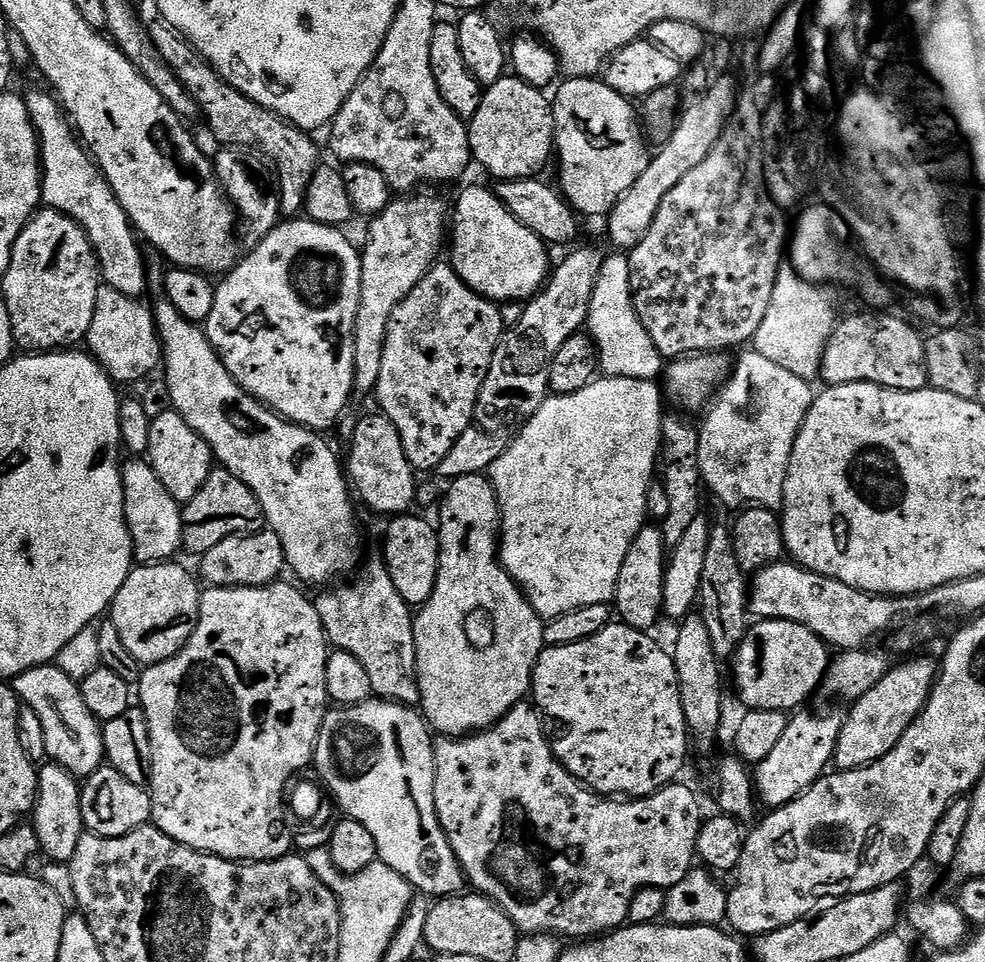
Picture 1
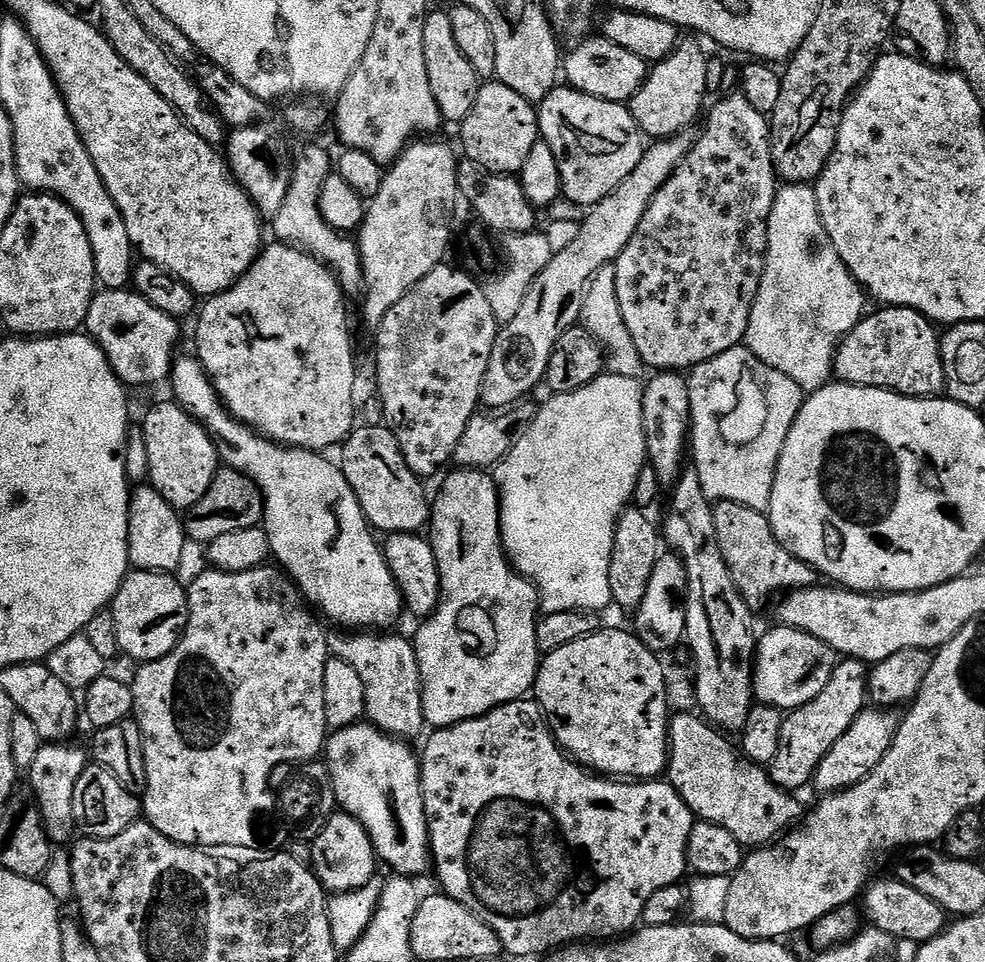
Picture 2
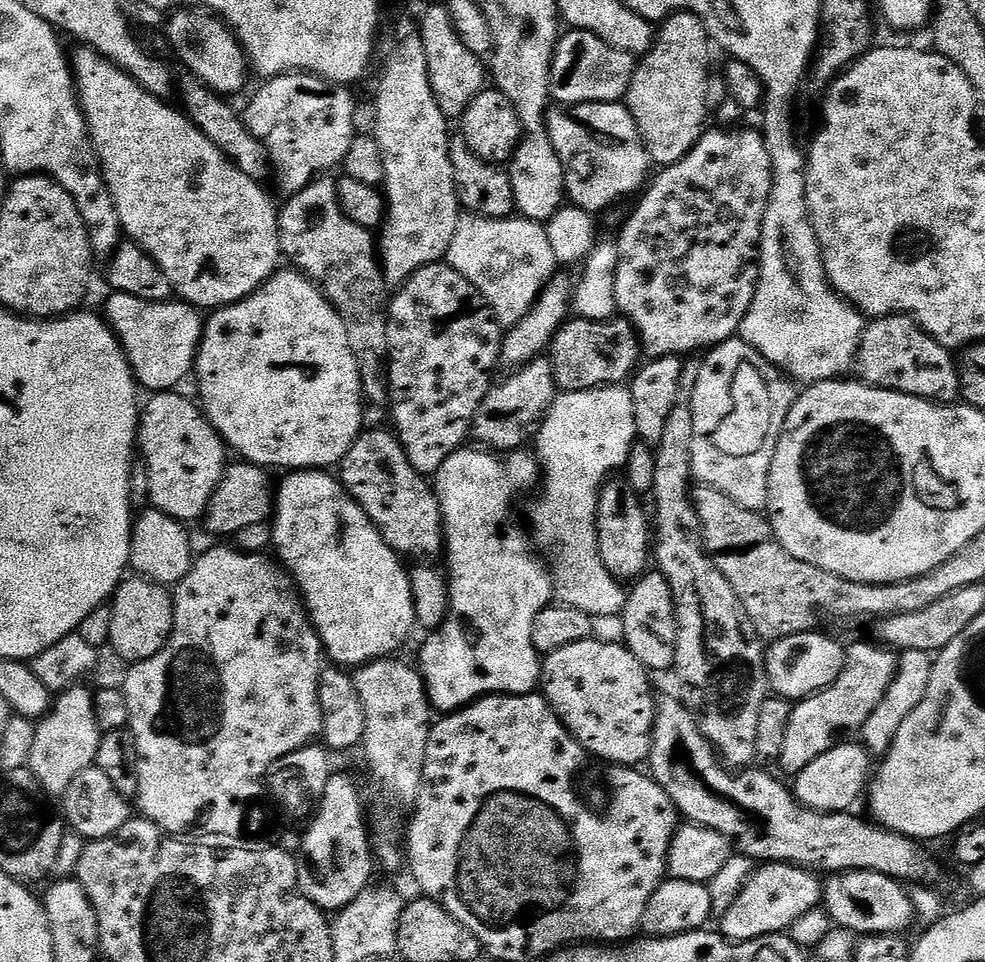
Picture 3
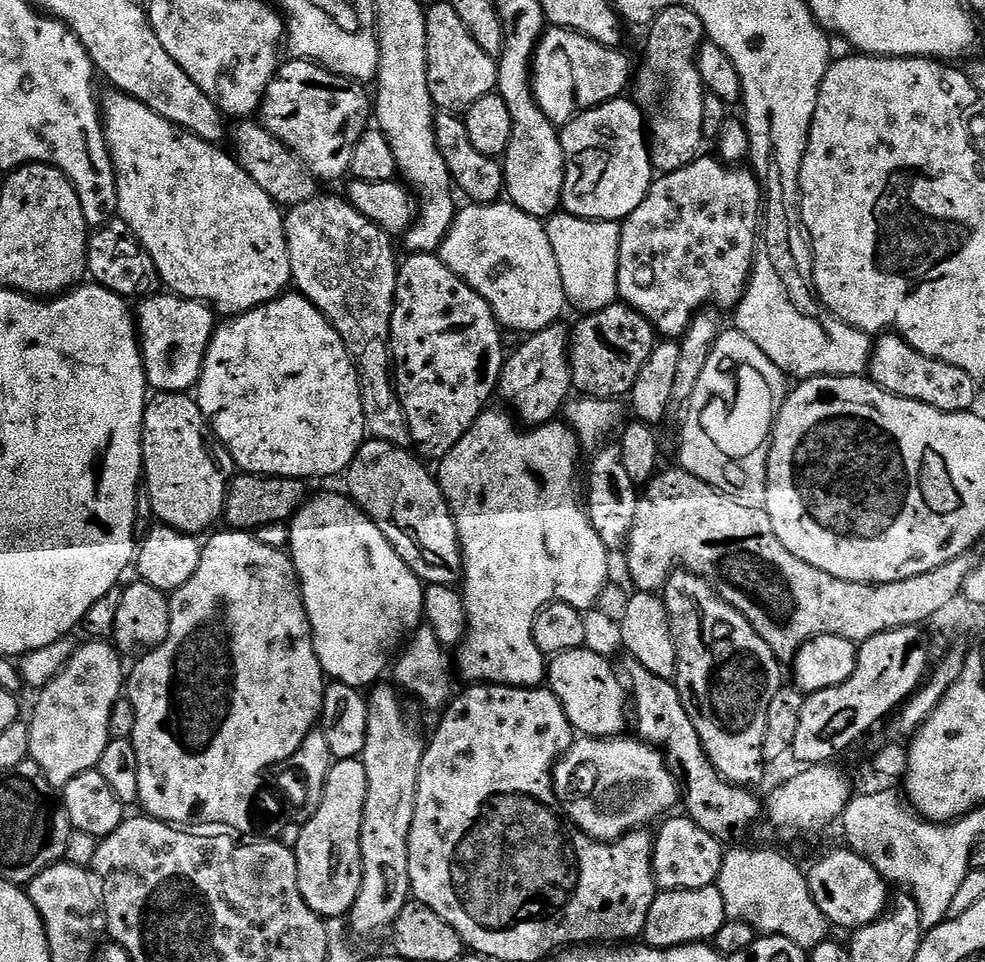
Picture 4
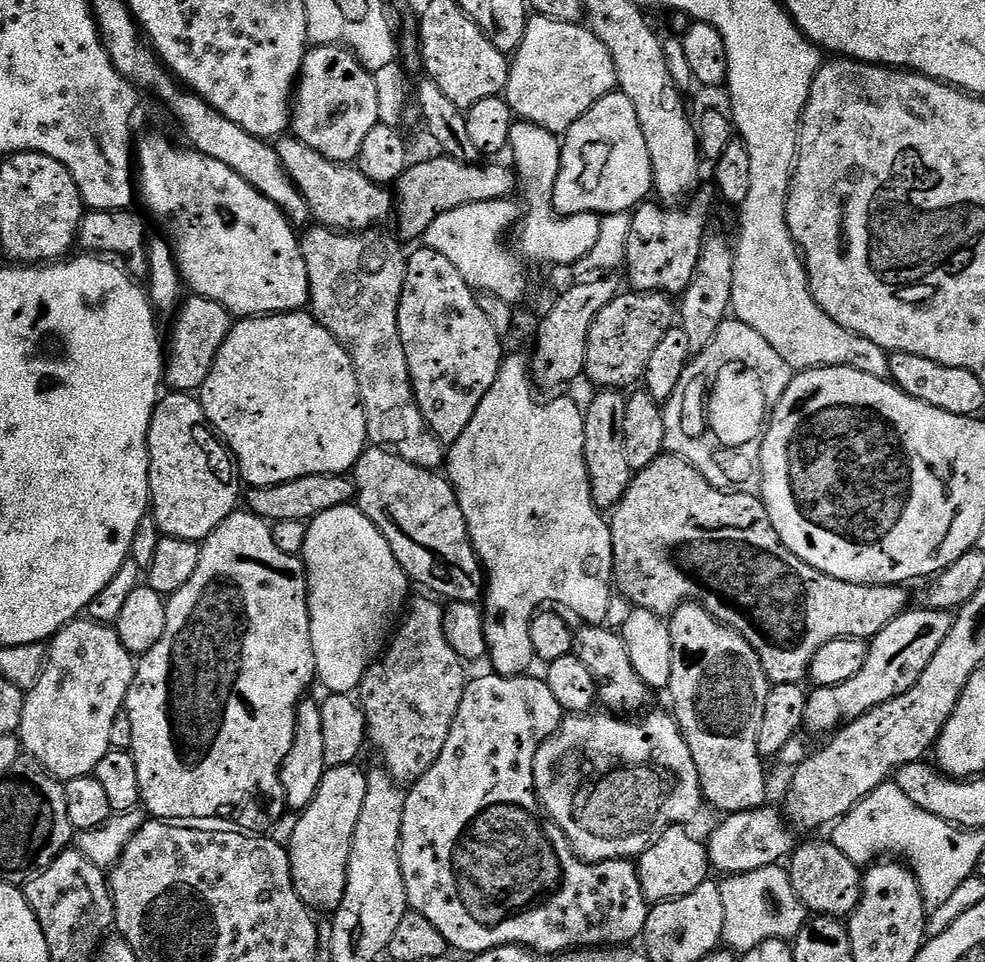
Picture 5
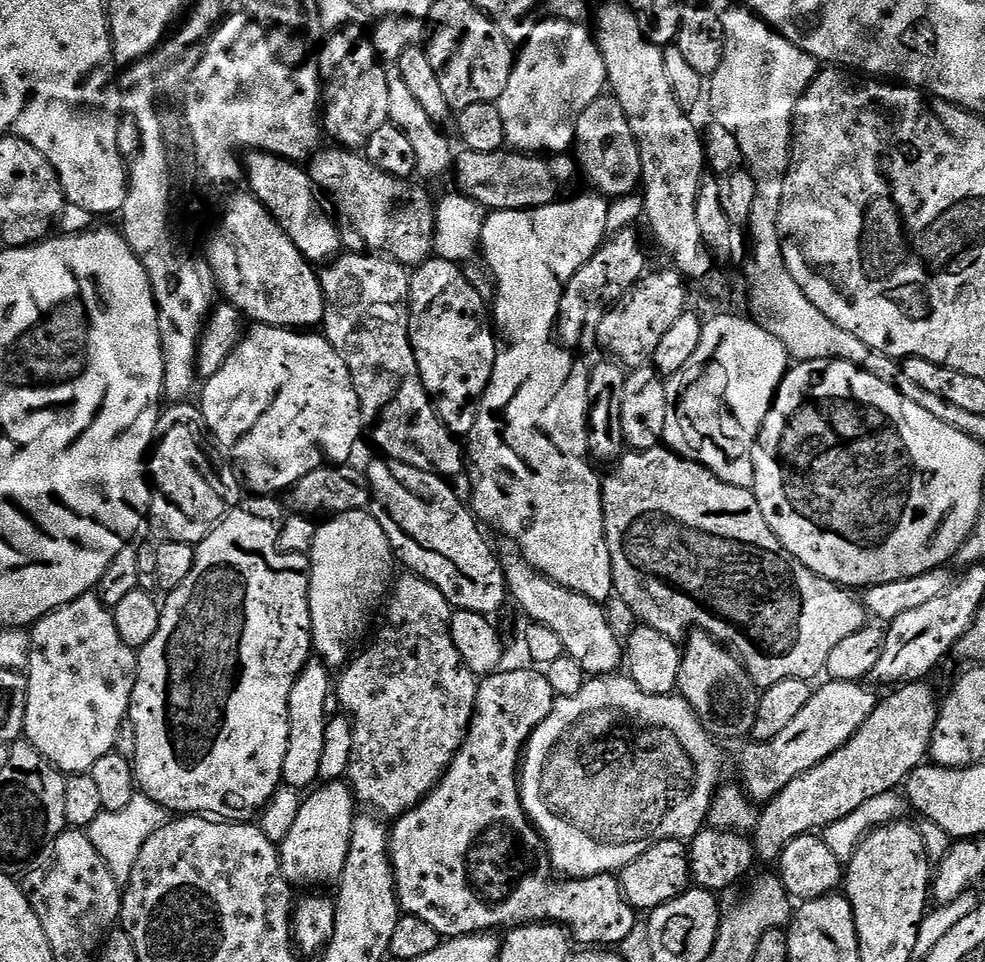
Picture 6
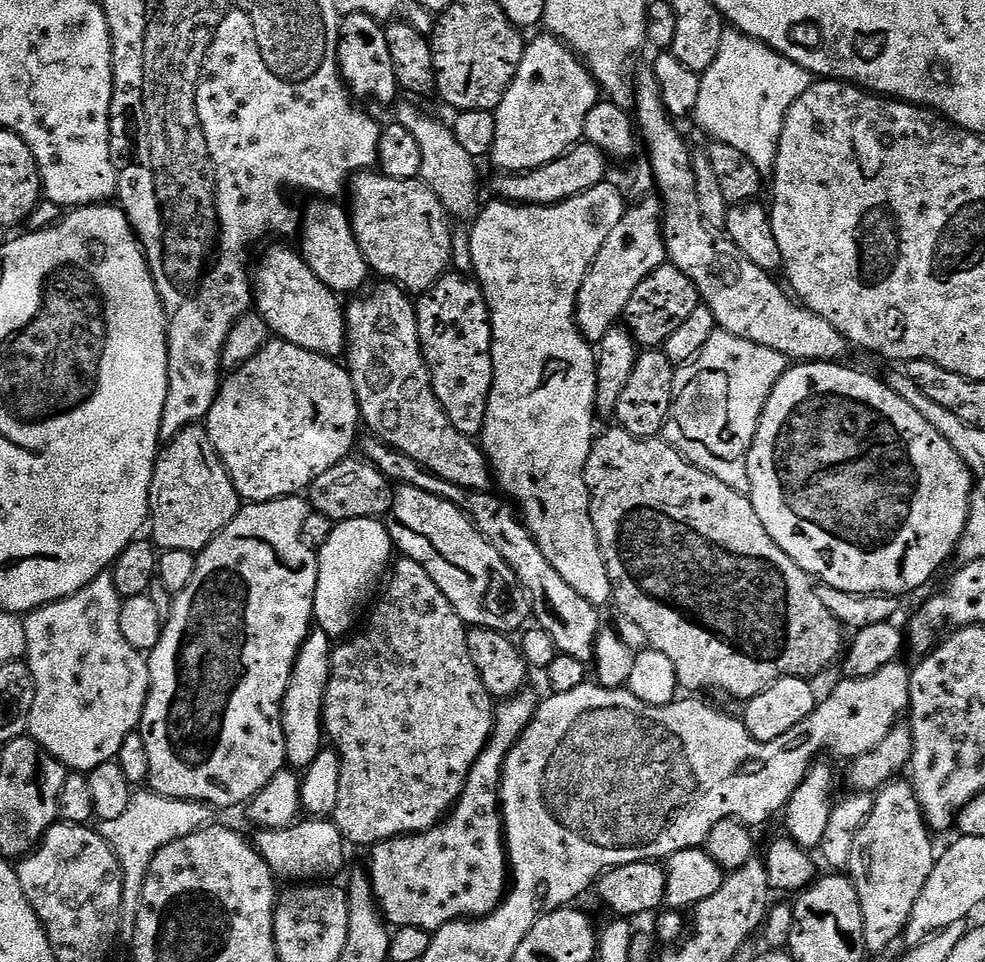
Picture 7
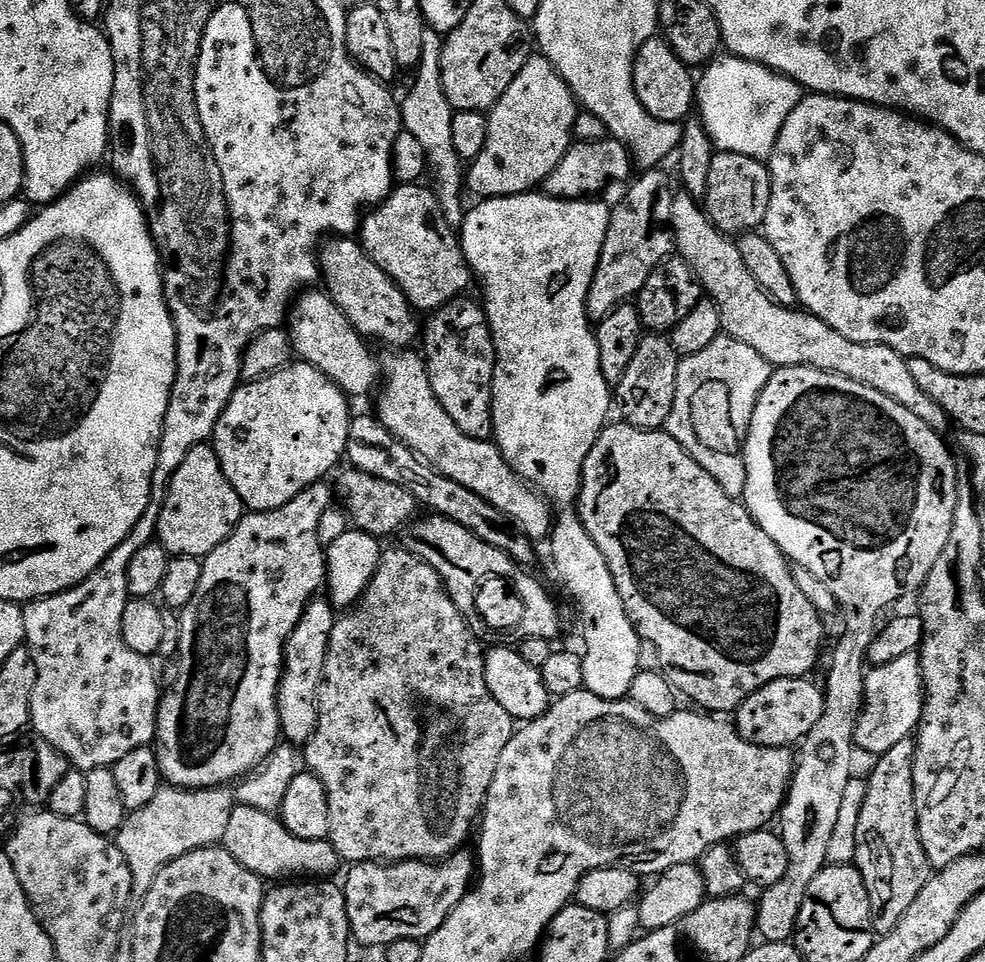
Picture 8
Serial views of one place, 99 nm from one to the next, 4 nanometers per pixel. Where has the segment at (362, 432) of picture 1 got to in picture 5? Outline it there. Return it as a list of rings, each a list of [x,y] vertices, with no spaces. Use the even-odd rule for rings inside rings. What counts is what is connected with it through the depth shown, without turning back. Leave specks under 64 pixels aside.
[[[369,446],[358,458],[354,469],[354,483],[355,503],[360,511],[366,514],[366,518],[370,518],[374,526],[378,526],[386,542],[390,542],[390,550],[394,550],[394,558],[398,558],[402,570],[413,585],[421,584],[422,587],[432,591],[429,593],[448,602],[457,600],[474,604],[485,595],[484,566],[472,545],[468,523],[458,506],[456,492],[439,471],[414,466],[414,462],[406,462],[406,458],[398,458],[398,454],[387,452],[384,448]]]

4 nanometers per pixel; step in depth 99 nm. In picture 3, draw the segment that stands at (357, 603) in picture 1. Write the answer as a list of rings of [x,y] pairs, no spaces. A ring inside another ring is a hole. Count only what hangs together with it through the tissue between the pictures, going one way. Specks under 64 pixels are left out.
[[[385,658],[361,664],[351,673],[351,678],[354,688],[358,690],[358,698],[362,698],[362,710],[366,710],[366,734],[362,753],[368,759],[368,768],[372,771],[381,794],[388,799],[390,807],[412,810],[416,807],[416,799],[420,793],[428,735],[432,732],[434,723],[434,709],[428,701],[428,689],[424,686],[423,676],[413,665],[411,668],[406,661],[396,659],[400,658]]]

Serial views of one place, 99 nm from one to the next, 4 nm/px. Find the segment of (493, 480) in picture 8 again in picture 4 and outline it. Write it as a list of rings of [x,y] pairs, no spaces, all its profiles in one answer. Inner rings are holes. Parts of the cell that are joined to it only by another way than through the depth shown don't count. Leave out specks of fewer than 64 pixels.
[[[317,194],[310,202],[287,209],[284,217],[284,233],[290,250],[292,279],[299,295],[305,296],[338,330],[352,361],[360,369],[360,389],[364,395],[364,419],[366,428],[375,439],[408,448],[412,434],[408,429],[406,414],[396,396],[394,361],[392,359],[392,311],[396,305],[396,273],[398,259],[392,249],[393,237],[371,224],[343,195]]]

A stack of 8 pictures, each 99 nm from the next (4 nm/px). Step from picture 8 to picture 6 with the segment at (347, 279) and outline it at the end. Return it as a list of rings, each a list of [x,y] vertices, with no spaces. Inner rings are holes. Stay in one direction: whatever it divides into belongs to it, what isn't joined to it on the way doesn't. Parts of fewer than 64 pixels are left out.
[[[252,150],[243,157],[242,172],[246,177],[246,184],[248,180],[247,187],[251,195],[263,204],[278,222],[278,226],[282,226],[286,238],[290,238],[290,242],[298,246],[309,264],[324,266],[341,255],[340,232],[336,228],[335,219],[330,215],[315,182],[297,161],[284,160],[272,152]]]

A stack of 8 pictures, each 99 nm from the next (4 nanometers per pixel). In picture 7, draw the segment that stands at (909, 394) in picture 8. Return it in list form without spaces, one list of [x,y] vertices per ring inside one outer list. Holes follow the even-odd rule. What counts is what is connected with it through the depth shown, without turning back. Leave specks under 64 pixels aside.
[[[646,66],[641,72],[637,71],[634,76],[635,101],[634,124],[638,129],[638,136],[644,139],[648,147],[646,157],[653,168],[655,191],[658,193],[660,203],[664,205],[664,254],[667,263],[673,264],[698,290],[701,301],[714,314],[716,325],[721,331],[734,334],[743,340],[754,342],[758,346],[766,346],[770,350],[778,350],[792,362],[836,362],[841,359],[840,355],[850,348],[842,333],[834,330],[826,318],[814,314],[803,304],[797,302],[783,287],[775,284],[773,277],[766,270],[758,270],[734,242],[730,242],[727,235],[709,228],[708,223],[702,218],[702,210],[698,206],[698,194],[694,190],[694,170],[692,169],[693,149],[688,149],[689,142],[680,134],[677,121],[668,112],[663,102],[662,90],[659,80],[653,69]]]

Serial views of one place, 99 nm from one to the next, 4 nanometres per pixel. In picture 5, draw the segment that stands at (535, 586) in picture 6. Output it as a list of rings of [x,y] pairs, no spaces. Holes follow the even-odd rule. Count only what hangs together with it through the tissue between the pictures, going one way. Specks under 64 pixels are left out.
[[[584,626],[575,633],[575,655],[590,670],[592,679],[596,681],[598,696],[609,704],[609,709],[620,714],[632,714],[635,708],[647,709],[654,696],[654,690],[642,678],[638,678],[638,670],[634,670],[634,662],[630,662],[630,654],[626,650],[626,642],[619,631],[608,626]],[[617,708],[617,709],[616,709]]]

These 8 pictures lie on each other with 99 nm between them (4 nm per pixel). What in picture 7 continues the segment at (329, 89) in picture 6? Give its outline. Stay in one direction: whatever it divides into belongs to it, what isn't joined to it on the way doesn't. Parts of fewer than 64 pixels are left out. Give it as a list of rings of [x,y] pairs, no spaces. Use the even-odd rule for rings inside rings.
[[[349,12],[340,22],[340,45],[336,56],[340,59],[340,76],[344,86],[357,101],[377,100],[388,104],[398,95],[394,78],[394,62],[386,42],[385,25],[366,14]]]

